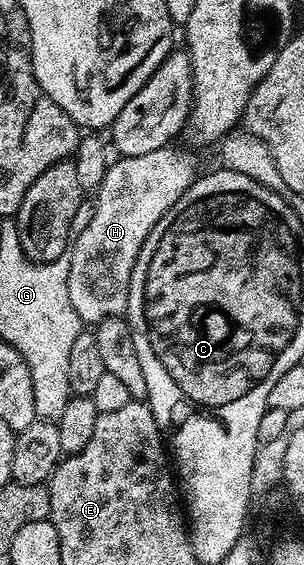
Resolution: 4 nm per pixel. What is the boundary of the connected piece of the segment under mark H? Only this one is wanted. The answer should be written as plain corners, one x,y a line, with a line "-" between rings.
177,147
114,160
105,172
103,183
95,190
97,198
91,201
91,223
76,234
67,253
67,293
83,323
96,323
124,314
131,271
147,235
151,235
151,227
163,219
165,212
198,176
199,168
192,155
173,148

